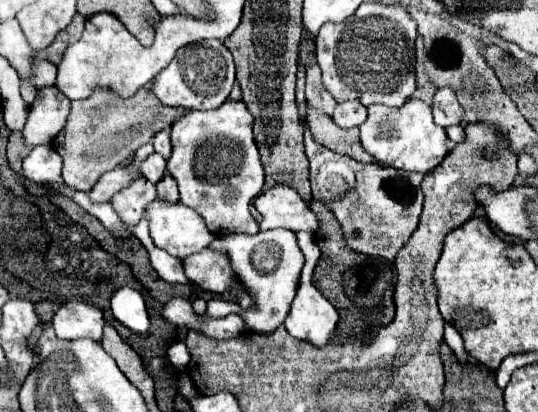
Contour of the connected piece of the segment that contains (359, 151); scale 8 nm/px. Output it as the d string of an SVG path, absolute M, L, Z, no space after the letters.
M308 107L308 115L306 115L306 125L312 131L312 137L328 147L334 153L340 155L348 155L360 163L376 163L376 159L372 159L370 153L364 151L364 147L360 145L360 133L358 129L342 129L338 127L328 115L314 111Z

